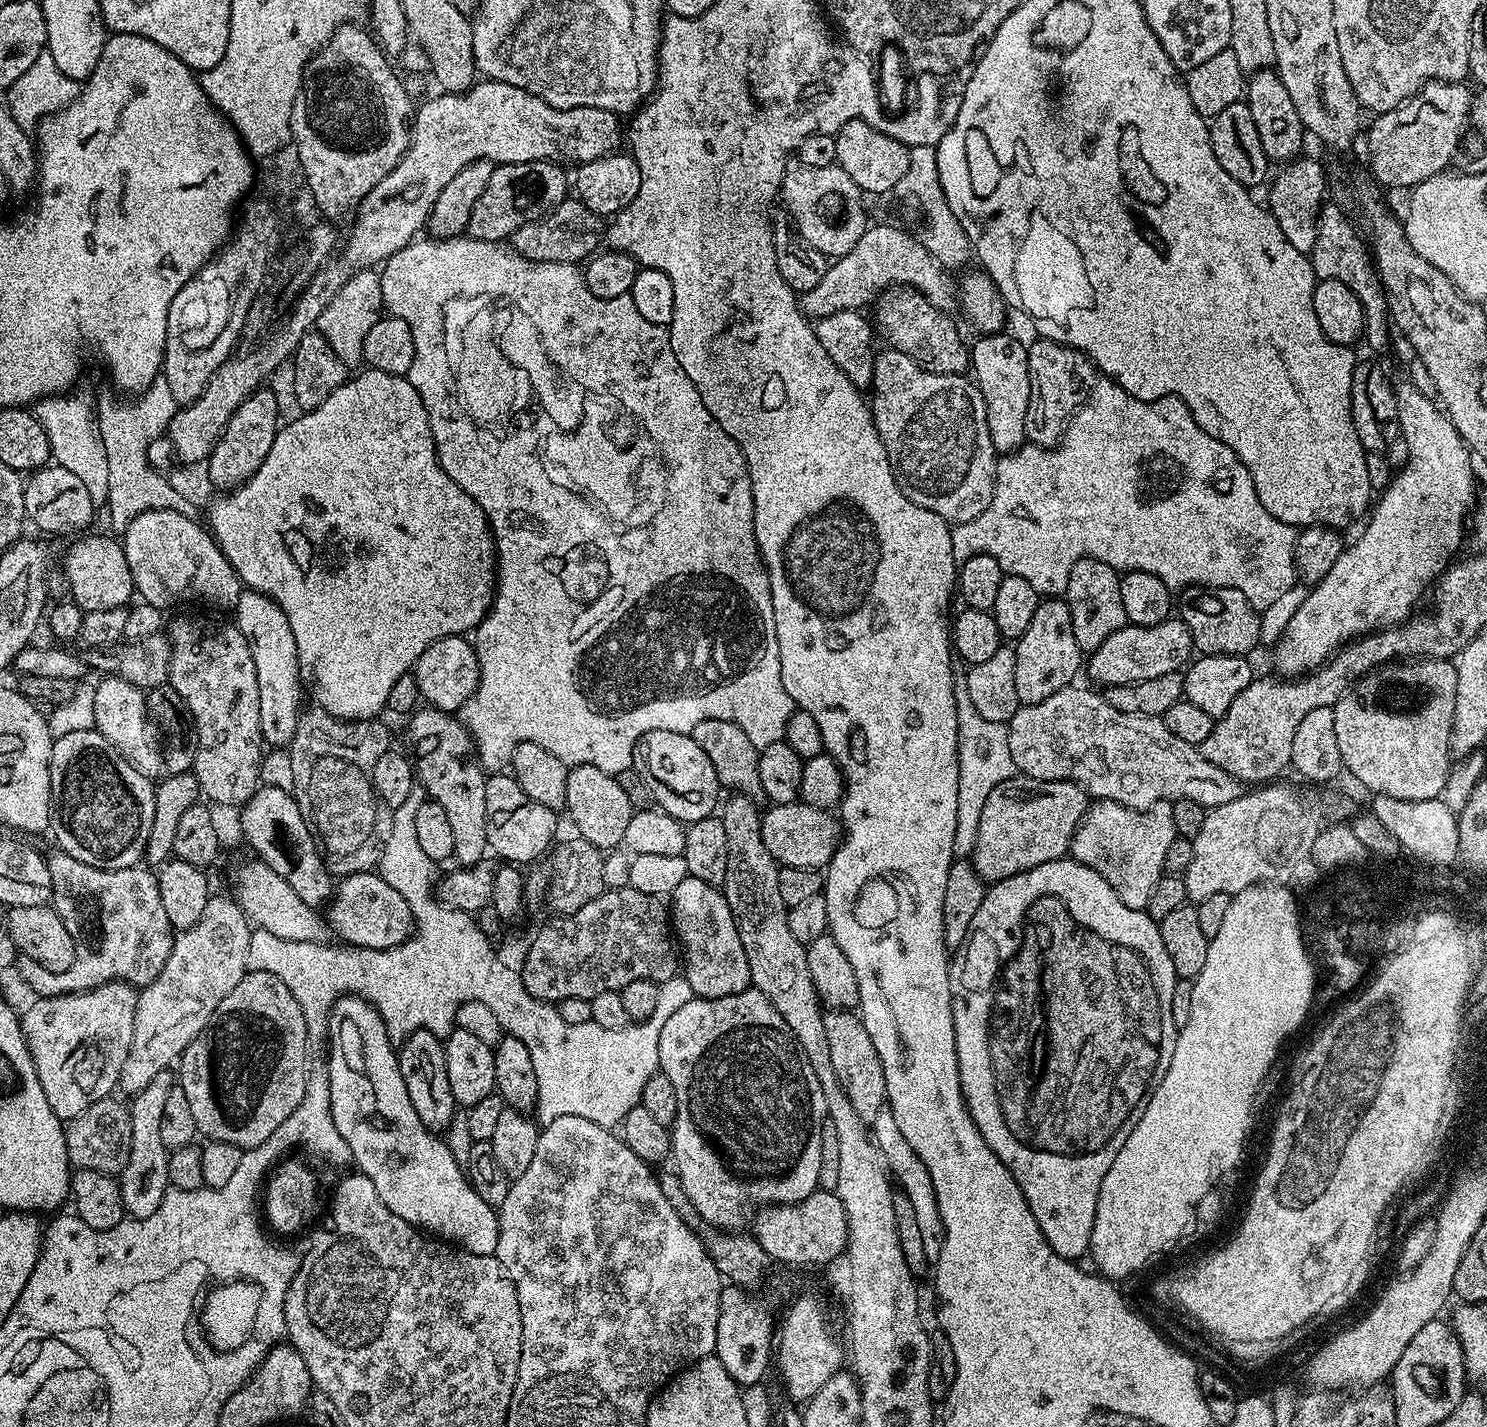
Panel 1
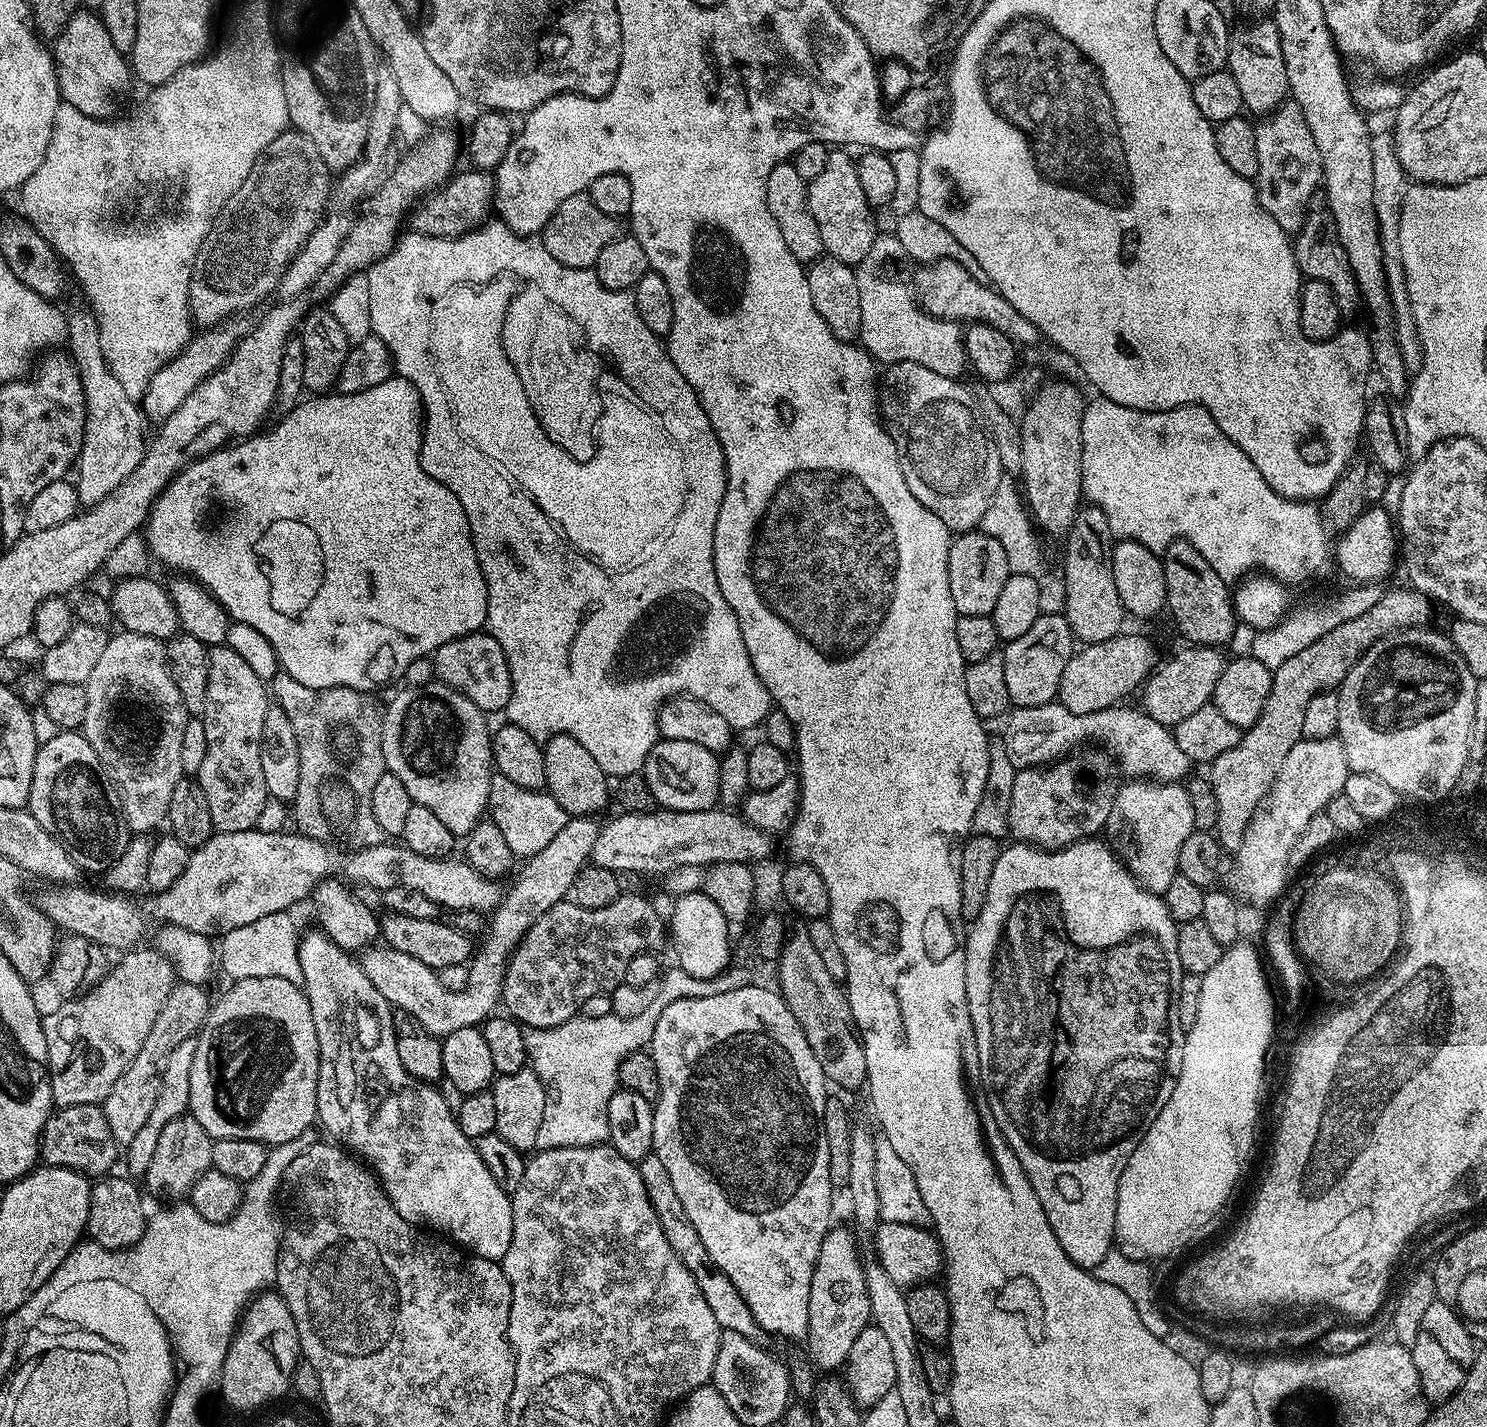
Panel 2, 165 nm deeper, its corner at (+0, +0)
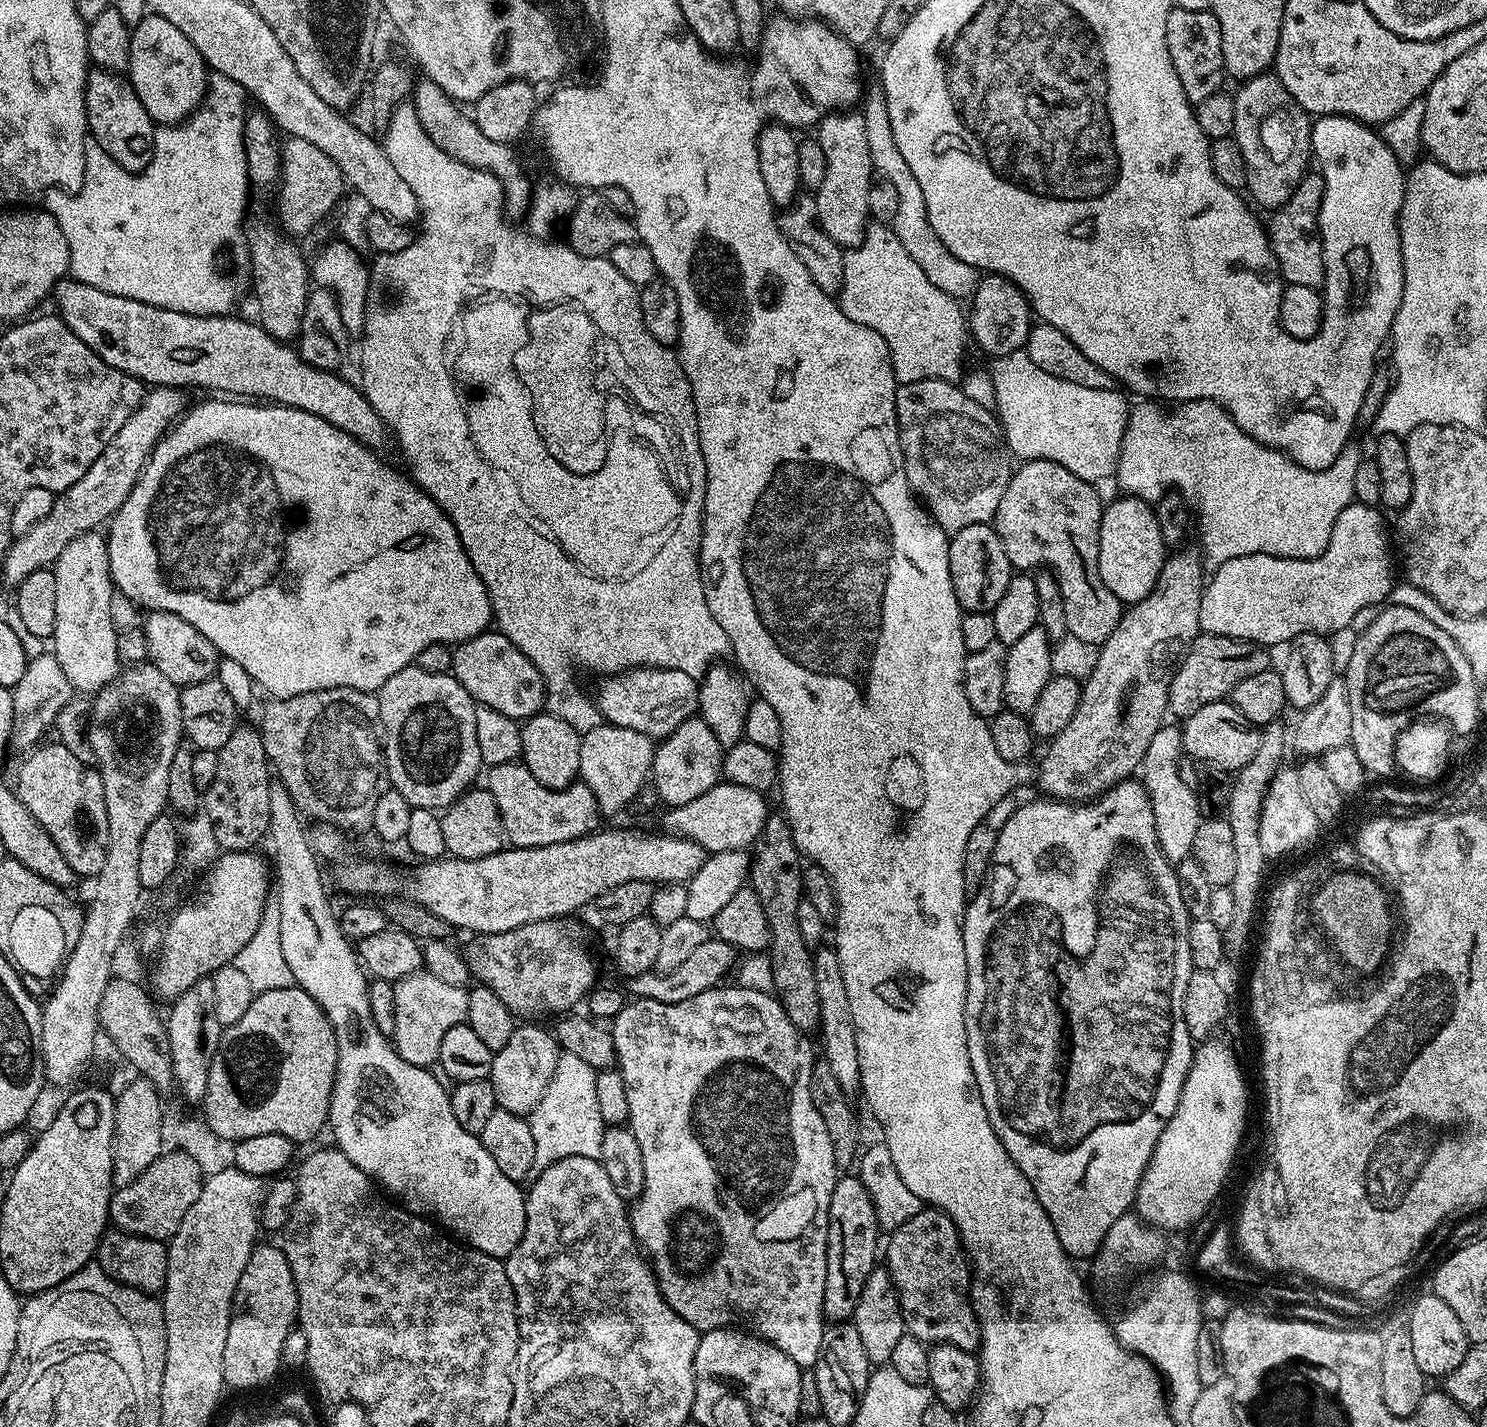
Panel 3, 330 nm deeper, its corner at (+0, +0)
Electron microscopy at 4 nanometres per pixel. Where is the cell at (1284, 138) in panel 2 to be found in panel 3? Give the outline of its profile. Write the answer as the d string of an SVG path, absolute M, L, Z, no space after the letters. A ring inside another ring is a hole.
M1274 74L1251 76L1243 81L1234 92L1234 130L1232 136L1246 158L1247 191L1252 191L1251 199L1267 210L1281 208L1294 194L1298 182L1302 182L1304 173L1309 171L1308 159L1314 156L1312 151L1313 121L1294 98L1282 86Z

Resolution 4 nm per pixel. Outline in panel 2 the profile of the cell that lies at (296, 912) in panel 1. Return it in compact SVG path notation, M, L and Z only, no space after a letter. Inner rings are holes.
M591 816L571 817L543 850L538 850L538 854L523 861L524 869L520 872L520 878L509 892L507 889L500 907L491 913L488 937L481 948L479 945L475 949L474 959L468 969L468 985L462 990L446 990L437 969L426 966L426 962L418 962L418 958L410 958L410 954L402 954L402 950L387 946L369 946L364 949L362 965L366 978L374 982L378 994L386 998L388 1005L418 1018L418 1022L422 1022L430 1034L443 1038L454 1034L454 1030L483 1025L501 1003L508 960L516 945L543 912L561 903L571 893L576 875L589 863L594 842L598 842L602 827L601 821L598 821Z

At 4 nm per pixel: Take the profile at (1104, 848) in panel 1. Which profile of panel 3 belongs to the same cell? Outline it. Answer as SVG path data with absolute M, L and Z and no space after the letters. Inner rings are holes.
M1165 723L1150 738L1150 746L1146 746L1146 754L1142 765L1142 783L1144 789L1148 791L1148 801L1154 810L1154 826L1156 827L1156 837L1160 843L1160 849L1164 852L1164 857L1173 862L1191 857L1194 846L1194 834L1198 834L1198 826L1202 819L1201 801L1194 791L1193 785L1184 781L1184 776L1180 773L1180 760L1182 761L1182 749L1184 743L1180 737L1180 728Z

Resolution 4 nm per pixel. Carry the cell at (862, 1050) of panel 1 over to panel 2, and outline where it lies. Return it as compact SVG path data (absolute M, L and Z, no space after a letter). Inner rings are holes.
M800 926L793 932L791 929L785 935L774 965L776 976L780 979L780 996L790 1014L794 1014L798 1026L802 1026L802 1034L806 1034L806 1042L810 1042L810 1050L814 1050L814 1058L818 1058L818 1066L822 1066L825 1077L840 1088L863 1089L868 1078L866 1050L856 1030L847 991L841 981L834 979L830 970L826 970L818 950L814 950L814 942L810 942L807 927Z

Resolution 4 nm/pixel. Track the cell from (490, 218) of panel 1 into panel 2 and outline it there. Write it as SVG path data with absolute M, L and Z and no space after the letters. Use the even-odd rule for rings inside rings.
M471 170L448 177L447 182L440 185L427 196L421 196L410 212L411 231L417 236L433 236L439 240L452 240L456 236L464 236L473 228L480 227L493 215L496 199L496 178L488 170Z

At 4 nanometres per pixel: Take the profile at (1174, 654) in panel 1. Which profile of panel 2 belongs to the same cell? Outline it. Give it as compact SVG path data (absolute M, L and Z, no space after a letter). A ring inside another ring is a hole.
M1131 630L1106 642L1085 644L1073 651L1066 670L1062 670L1062 682L1058 682L1058 703L1066 706L1070 714L1090 714L1121 703L1123 696L1137 691L1157 667L1156 652L1144 636Z

